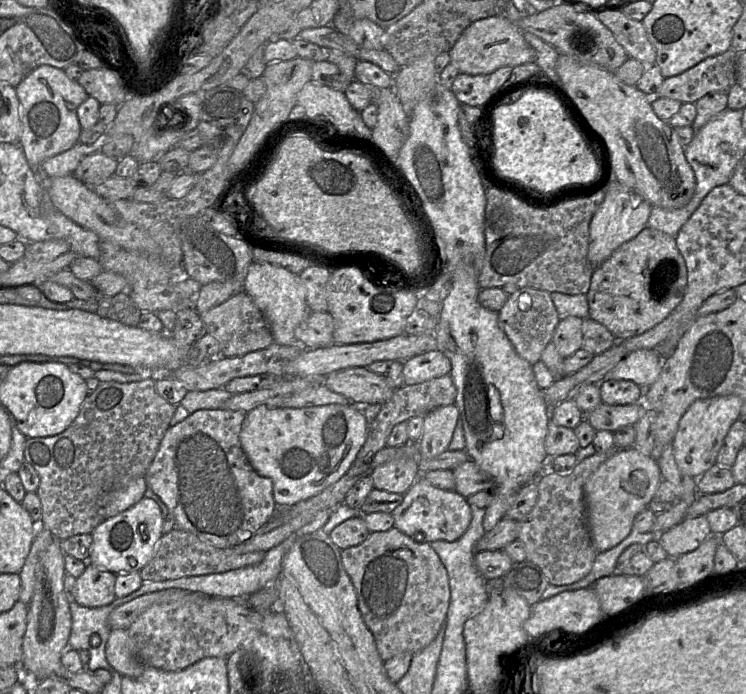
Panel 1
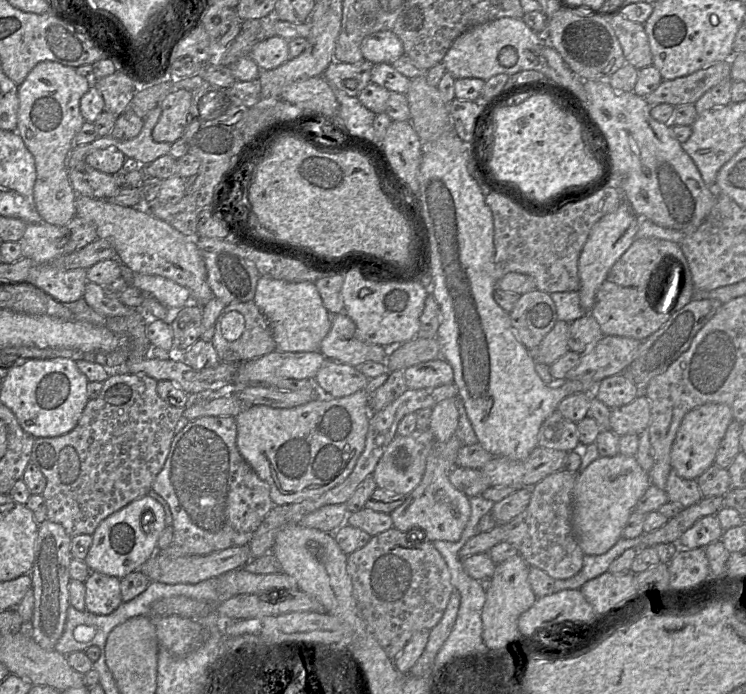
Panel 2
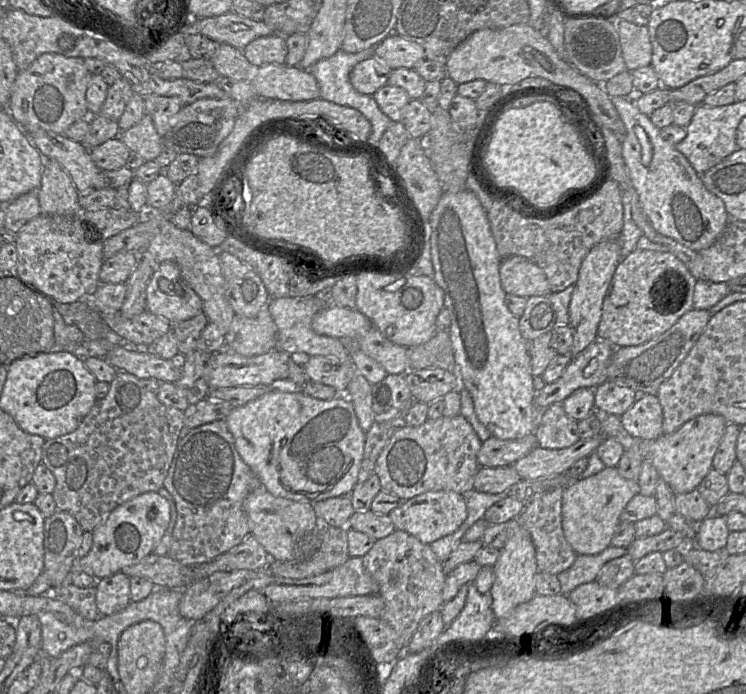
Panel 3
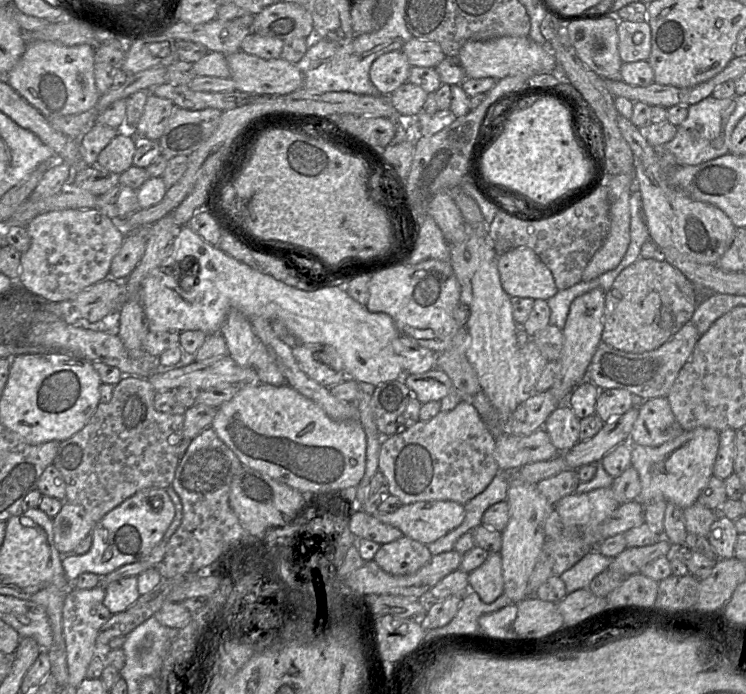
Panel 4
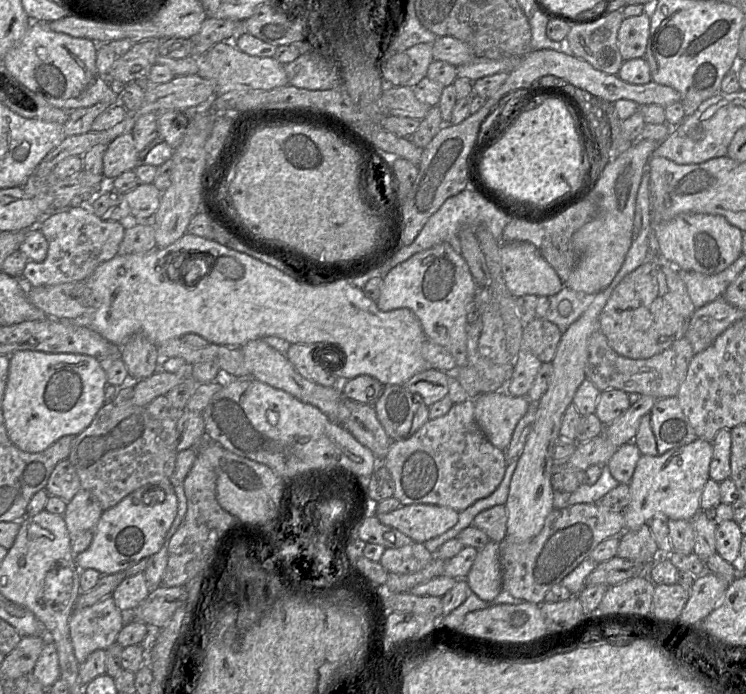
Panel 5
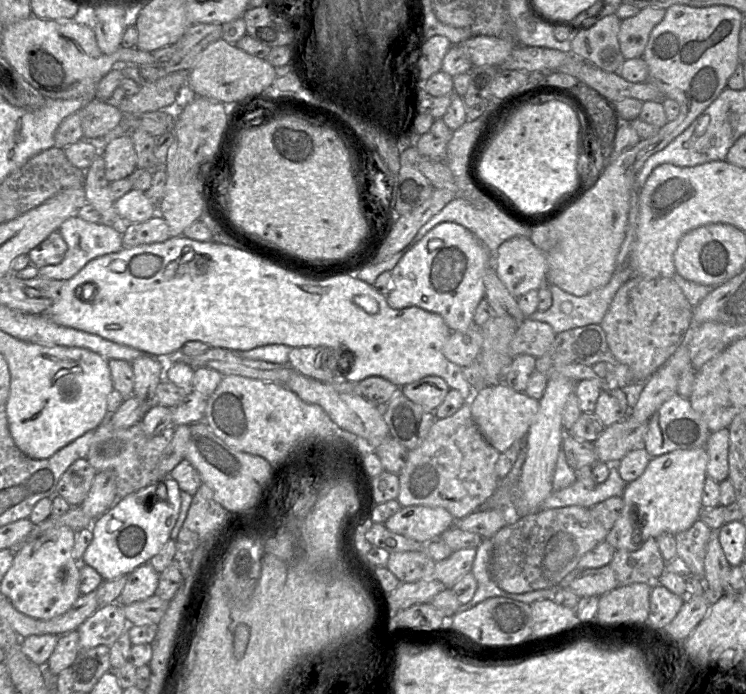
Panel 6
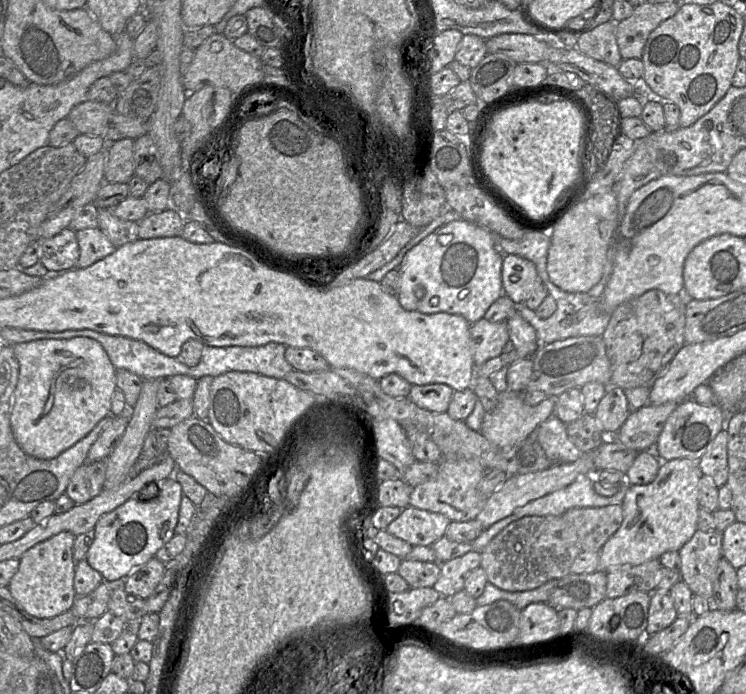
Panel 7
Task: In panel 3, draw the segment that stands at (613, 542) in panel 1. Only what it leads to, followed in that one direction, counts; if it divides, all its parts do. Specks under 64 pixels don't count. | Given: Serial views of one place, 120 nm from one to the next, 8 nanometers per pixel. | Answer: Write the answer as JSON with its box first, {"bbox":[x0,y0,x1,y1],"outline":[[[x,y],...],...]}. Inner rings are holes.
{"bbox":[562,467,639,555],"outline":[[[605,467],[600,472],[574,480],[562,495],[562,529],[577,555],[596,555],[611,545],[620,515],[628,502],[639,493],[636,480],[623,478],[617,467]]]}

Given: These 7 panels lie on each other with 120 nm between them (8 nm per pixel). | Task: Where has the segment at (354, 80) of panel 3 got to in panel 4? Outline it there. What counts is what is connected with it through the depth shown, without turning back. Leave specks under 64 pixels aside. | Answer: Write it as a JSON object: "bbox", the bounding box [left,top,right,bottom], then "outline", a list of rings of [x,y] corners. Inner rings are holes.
{"bbox":[369,50,411,95],"outline":[[[395,50],[377,58],[369,77],[382,95],[390,95],[408,81],[411,65],[402,50]]]}

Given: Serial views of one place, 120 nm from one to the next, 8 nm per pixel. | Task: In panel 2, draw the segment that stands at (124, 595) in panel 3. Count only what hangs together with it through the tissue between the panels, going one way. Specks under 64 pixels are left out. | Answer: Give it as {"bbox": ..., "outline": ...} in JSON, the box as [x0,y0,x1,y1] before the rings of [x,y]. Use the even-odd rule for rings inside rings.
{"bbox":[84,571,123,615],"outline":[[[91,571],[84,582],[86,610],[97,615],[112,613],[123,602],[120,578]]]}

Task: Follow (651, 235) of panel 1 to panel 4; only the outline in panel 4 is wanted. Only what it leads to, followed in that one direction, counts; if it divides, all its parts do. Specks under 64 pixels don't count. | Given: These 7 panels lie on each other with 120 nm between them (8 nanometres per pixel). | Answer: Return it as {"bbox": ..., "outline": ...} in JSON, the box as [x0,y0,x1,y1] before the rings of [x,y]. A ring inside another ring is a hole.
{"bbox":[601,257,696,353],"outline":[[[641,257],[606,292],[601,341],[631,353],[657,349],[692,319],[696,307],[696,287],[680,270],[666,260]]]}

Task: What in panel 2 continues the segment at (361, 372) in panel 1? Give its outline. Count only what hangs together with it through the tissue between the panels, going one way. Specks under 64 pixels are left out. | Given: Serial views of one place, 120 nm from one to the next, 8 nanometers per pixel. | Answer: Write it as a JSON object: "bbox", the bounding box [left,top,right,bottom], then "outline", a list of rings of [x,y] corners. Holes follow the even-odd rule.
{"bbox":[314,359,369,398],"outline":[[[325,359],[314,377],[314,386],[322,388],[334,398],[365,390],[369,379],[356,367]]]}

